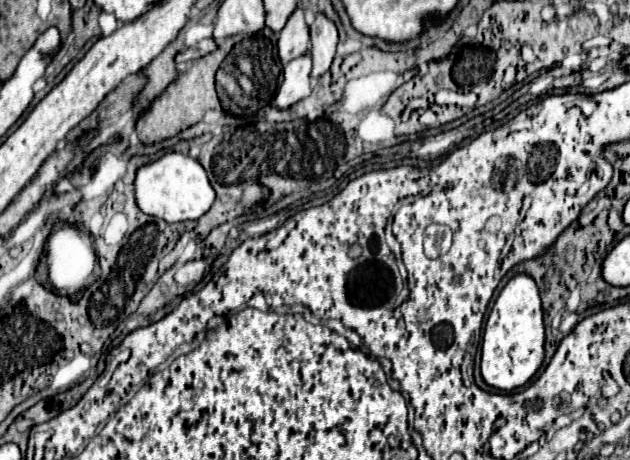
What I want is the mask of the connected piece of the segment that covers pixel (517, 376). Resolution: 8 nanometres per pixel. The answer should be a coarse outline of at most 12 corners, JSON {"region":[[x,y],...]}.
{"region":[[536,283],[500,291],[482,337],[482,377],[526,385],[544,361]]}

